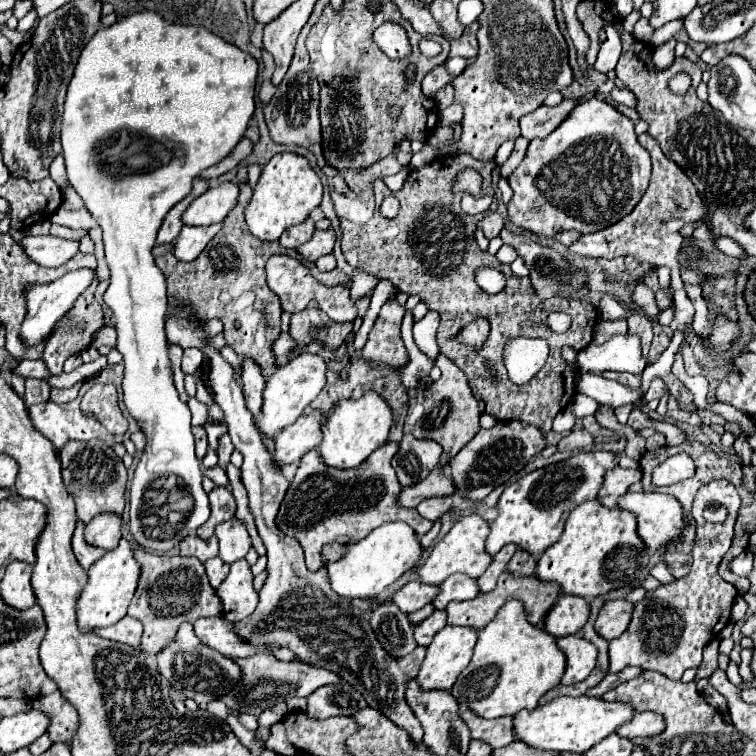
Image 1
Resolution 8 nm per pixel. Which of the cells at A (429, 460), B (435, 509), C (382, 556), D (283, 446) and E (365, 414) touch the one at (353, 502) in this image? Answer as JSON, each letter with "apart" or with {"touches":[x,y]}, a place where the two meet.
{"A":{"touches":[393,466]},"B":{"touches":[423,517]},"C":{"touches":[384,523]},"D":{"touches":[307,452]},"E":{"touches":[349,468]}}

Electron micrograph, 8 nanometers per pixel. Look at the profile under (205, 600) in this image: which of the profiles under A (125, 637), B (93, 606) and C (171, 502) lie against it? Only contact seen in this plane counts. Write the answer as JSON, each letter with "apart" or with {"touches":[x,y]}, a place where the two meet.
{"A":{"touches":[142,626]},"B":{"touches":[137,580]},"C":{"touches":[154,552]}}

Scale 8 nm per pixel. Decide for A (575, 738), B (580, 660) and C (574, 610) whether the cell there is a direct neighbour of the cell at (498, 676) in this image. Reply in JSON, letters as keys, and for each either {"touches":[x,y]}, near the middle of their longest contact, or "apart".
{"A":{"touches":[526,709]},"B":{"touches":[565,659]},"C":{"touches":[549,633]}}

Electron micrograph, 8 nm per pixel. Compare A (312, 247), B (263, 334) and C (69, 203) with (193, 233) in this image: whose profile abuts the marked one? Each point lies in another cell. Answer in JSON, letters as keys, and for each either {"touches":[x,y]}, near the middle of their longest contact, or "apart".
{"A":"apart","B":{"touches":[201,250]},"C":"apart"}

